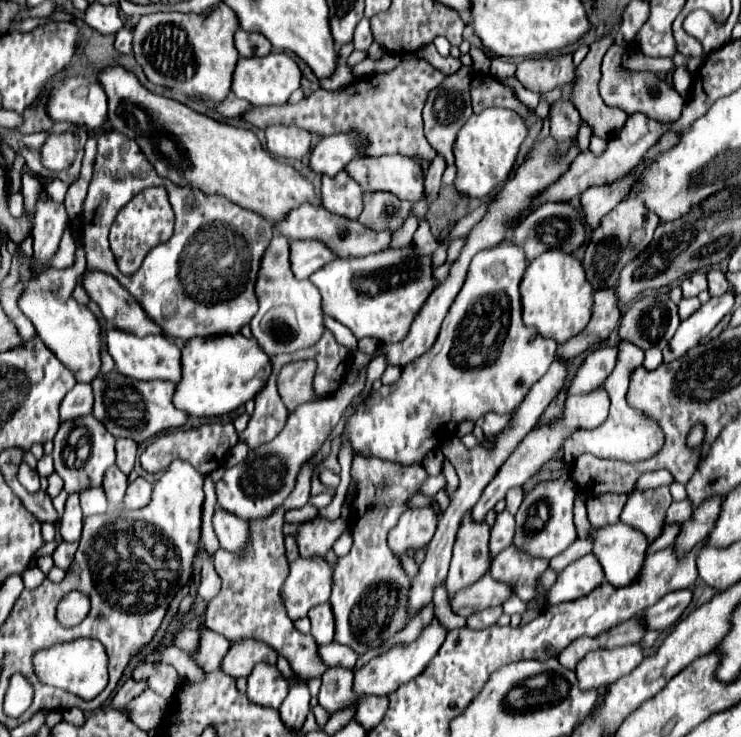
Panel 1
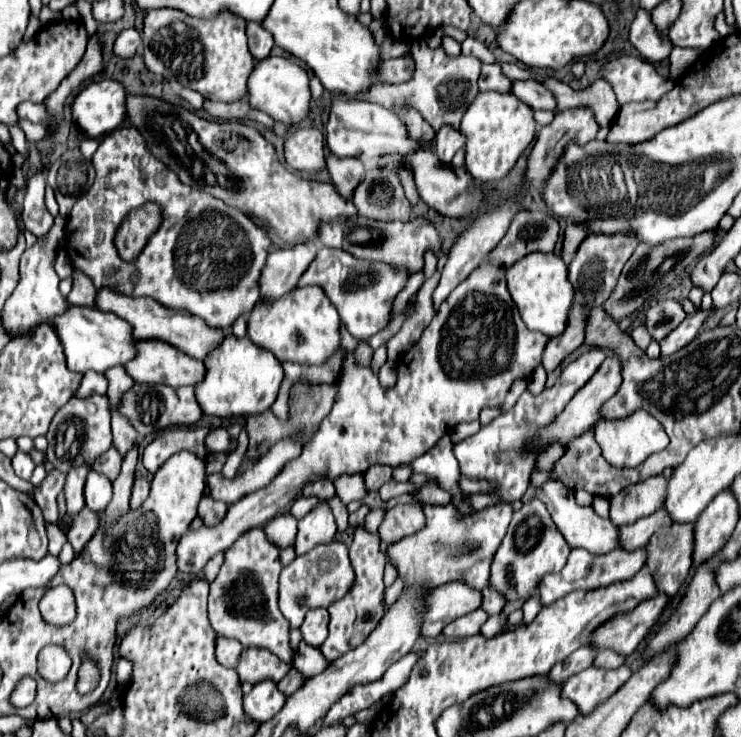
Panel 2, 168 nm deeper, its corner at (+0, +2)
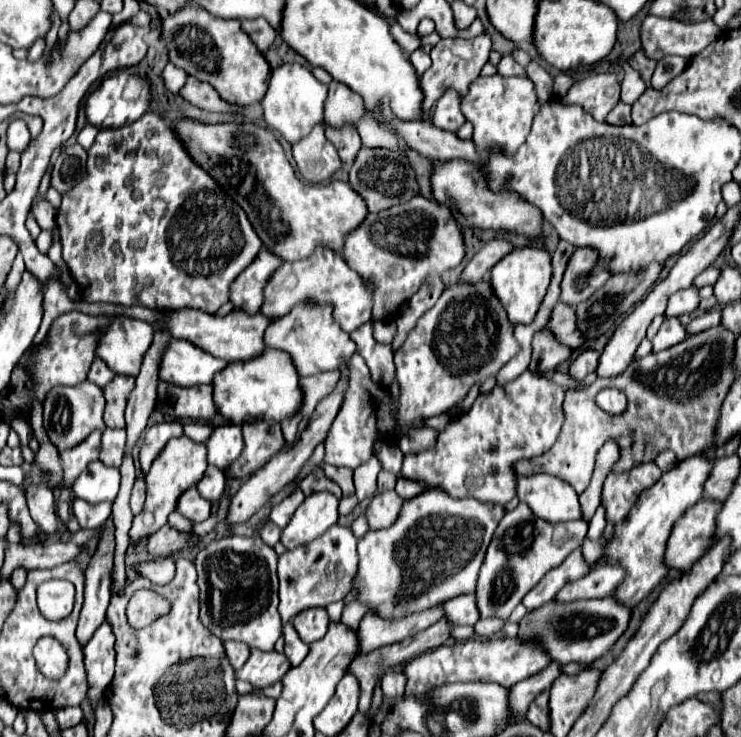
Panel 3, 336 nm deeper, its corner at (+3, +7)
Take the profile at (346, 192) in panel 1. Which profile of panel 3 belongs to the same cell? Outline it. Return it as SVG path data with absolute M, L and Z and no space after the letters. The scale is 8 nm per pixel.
M346 125L342 129L332 129L326 127L326 139L338 149L338 155L342 157L342 163L350 165L354 163L354 157L358 155L362 143L360 143L360 135L354 127Z

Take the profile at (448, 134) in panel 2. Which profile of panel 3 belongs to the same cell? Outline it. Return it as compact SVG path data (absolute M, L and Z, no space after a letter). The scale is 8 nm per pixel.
M448 89L442 99L436 103L434 107L434 117L432 117L432 123L440 129L446 129L446 131L452 131L456 133L462 125L464 125L464 115L460 111L460 99L458 99L458 93L454 93L452 89Z

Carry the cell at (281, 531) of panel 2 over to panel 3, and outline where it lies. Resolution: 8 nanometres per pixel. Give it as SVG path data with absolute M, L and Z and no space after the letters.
M266 521L266 525L260 531L260 539L266 541L266 545L274 547L280 541L280 533L282 533L282 529L278 525L274 525L272 521Z

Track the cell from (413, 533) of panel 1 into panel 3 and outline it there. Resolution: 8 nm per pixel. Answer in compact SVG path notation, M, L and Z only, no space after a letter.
M384 491L378 493L368 507L368 525L370 529L386 529L394 525L394 519L398 519L398 513L404 505L404 499L396 491Z

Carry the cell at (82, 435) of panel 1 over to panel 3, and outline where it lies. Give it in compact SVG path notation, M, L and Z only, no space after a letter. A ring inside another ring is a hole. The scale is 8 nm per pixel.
M90 381L76 387L54 387L44 401L44 429L58 451L72 449L80 445L92 431L104 431L104 395L102 389ZM60 427L60 429L58 429Z

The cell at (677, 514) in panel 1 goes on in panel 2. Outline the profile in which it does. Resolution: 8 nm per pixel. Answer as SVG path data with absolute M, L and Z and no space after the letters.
M657 510L655 514L635 522L633 526L621 526L619 528L619 546L625 550L643 548L645 540L651 538L651 534L663 524L669 524L669 516L663 510Z

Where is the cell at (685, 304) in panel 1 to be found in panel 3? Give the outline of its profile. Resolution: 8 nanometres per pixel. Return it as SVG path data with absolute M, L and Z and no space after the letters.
M708 267L706 271L702 271L696 279L694 279L694 287L704 287L704 285L714 285L716 283L716 279L718 279L718 275L720 275L720 269L716 269L716 267Z

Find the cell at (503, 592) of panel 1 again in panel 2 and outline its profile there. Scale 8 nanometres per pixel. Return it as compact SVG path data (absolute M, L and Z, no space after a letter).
M461 582L439 586L425 598L423 626L419 636L437 638L449 622L469 614L471 610L477 610L479 606L481 606L481 592L469 590L469 586Z

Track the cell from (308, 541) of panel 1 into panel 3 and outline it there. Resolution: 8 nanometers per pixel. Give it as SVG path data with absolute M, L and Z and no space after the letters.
M320 491L304 499L304 503L296 509L292 521L282 531L282 545L286 549L296 549L304 543L318 539L338 521L338 499Z

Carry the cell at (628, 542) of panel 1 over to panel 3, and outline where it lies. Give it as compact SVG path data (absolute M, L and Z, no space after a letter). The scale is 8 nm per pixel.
M518 475L518 499L526 501L536 517L550 523L582 519L576 491L552 475Z

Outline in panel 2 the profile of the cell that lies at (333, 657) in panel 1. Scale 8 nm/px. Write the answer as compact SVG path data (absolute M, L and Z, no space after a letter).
M305 642L299 644L299 648L295 650L293 654L293 660L291 660L291 666L301 672L305 678L309 676L315 676L315 674L321 674L321 670L325 670L325 666L329 666L325 662L325 658L321 658L321 652L319 648L313 648Z

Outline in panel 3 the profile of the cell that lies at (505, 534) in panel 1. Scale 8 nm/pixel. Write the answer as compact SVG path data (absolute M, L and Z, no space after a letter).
M440 489L404 501L400 517L390 529L368 531L358 539L358 575L344 601L368 603L382 617L402 617L450 597L474 593L486 549L504 515L504 505L486 505L472 497L456 499Z

